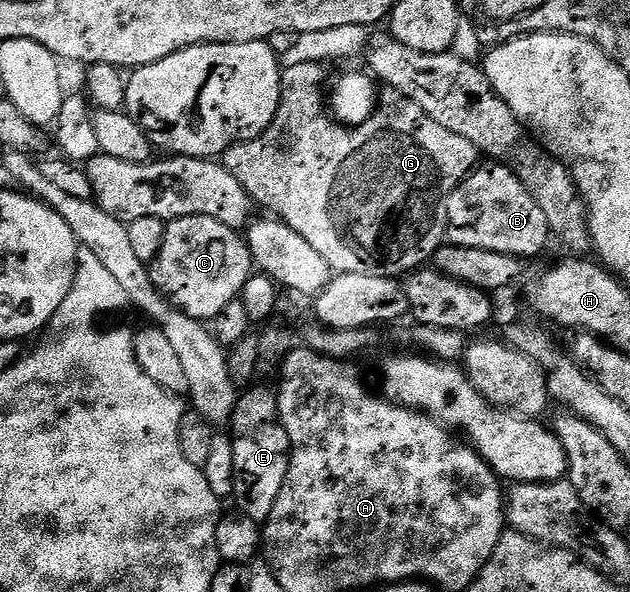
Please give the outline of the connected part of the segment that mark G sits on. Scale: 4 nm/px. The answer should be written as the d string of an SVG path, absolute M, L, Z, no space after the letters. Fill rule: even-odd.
M300 62L300 66L286 68L282 74L282 104L278 107L278 118L270 124L270 128L263 136L256 140L247 140L241 144L234 144L227 152L223 152L220 163L236 178L244 190L249 194L255 205L267 208L267 213L273 214L300 238L304 238L309 244L320 248L320 254L330 264L335 273L341 274L376 274L377 276L393 276L395 278L405 277L415 270L421 269L433 257L439 248L443 247L449 233L448 202L451 194L463 183L472 171L477 169L481 159L481 152L474 143L468 142L458 134L452 133L447 127L440 126L430 116L424 114L419 104L414 104L405 99L402 106L394 108L381 105L364 123L355 126L339 124L337 120L322 113L324 108L324 92L322 96L321 84L326 80L327 65L316 62ZM346 244L354 244L354 256L346 256Z

